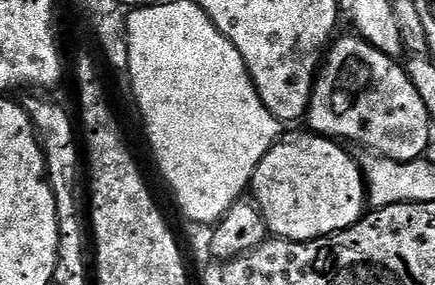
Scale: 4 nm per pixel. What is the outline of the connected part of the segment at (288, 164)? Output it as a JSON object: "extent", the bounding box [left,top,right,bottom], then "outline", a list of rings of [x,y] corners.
{"extent":[249,132,369,241],"outline":[[[284,132],[267,152],[265,159],[257,163],[257,171],[251,177],[249,193],[259,206],[267,224],[268,234],[284,241],[312,241],[318,237],[332,237],[335,233],[345,231],[365,216],[369,202],[361,165],[342,147],[344,148],[338,140],[321,137],[318,133]]]}

